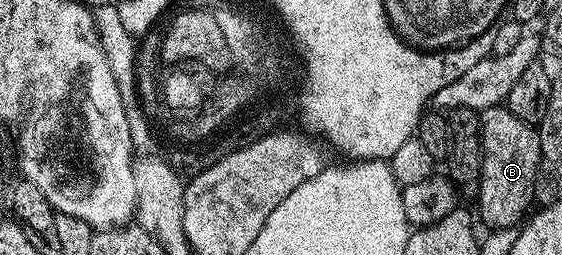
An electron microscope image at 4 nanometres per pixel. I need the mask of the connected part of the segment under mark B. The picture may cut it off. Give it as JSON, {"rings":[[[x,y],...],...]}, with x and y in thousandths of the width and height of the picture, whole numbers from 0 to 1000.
{"rings":[[[899,408],[854,435],[852,459],[859,659],[845,804],[856,820],[865,890],[902,902],[918,890],[918,871],[925,875],[943,835],[941,804],[950,804],[952,706],[963,639],[963,533],[950,482],[923,471]]]}

